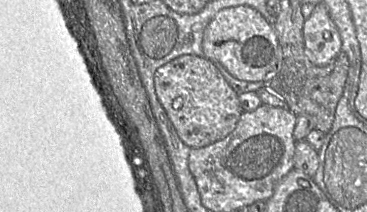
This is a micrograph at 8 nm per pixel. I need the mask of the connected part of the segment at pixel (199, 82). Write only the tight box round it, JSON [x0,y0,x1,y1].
[154,54,243,148]

